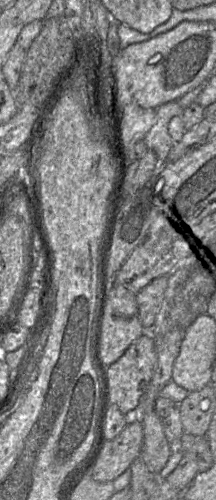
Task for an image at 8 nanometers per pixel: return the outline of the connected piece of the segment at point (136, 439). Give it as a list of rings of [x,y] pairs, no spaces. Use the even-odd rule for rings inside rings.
[[[128,420],[124,429],[102,447],[91,476],[98,482],[113,482],[140,456],[143,426],[140,420]]]

